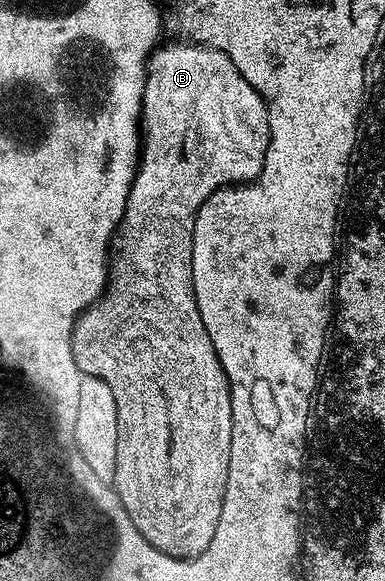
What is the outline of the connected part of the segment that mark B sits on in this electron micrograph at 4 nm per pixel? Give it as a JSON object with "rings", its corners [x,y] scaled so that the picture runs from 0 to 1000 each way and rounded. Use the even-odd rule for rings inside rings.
{"rings":[[[496,71],[468,72],[478,74],[447,74],[439,81],[426,81],[426,77],[408,79],[384,103],[384,127],[379,131],[379,224],[369,232],[364,279],[353,303],[343,313],[343,324],[332,334],[335,343],[327,346],[322,373],[312,380],[306,403],[296,411],[296,437],[286,446],[286,475],[275,484],[270,506],[234,530],[236,540],[244,539],[270,544],[262,549],[244,551],[239,563],[221,566],[218,577],[213,573],[216,568],[200,566],[190,570],[182,582],[182,609],[192,614],[197,637],[210,647],[244,647],[270,656],[291,652],[291,590],[384,590],[384,597],[395,597],[395,606],[405,609],[405,618],[416,618],[416,627],[426,632],[426,652],[436,652],[431,671],[436,671],[436,683],[444,685],[442,706],[449,709],[447,726],[436,733],[442,738],[436,778],[442,780],[442,788],[452,802],[473,814],[475,831],[483,833],[478,849],[486,866],[481,867],[478,880],[491,880],[491,892],[488,921],[457,921],[457,928],[405,928],[400,941],[408,954],[496,966],[530,952],[543,943],[545,933],[561,923],[566,890],[577,883],[577,869],[584,862],[587,821],[597,814],[597,759],[603,757],[603,678],[597,676],[597,663],[592,661],[587,642],[566,621],[566,608],[545,587],[545,573],[535,573],[532,556],[525,552],[525,546],[509,540],[514,518],[504,504],[504,491],[499,489],[499,410],[504,408],[504,387],[509,386],[514,360],[525,360],[530,348],[566,324],[649,315],[681,298],[686,279],[691,277],[691,263],[701,250],[701,208],[696,207],[696,184],[686,179],[683,167],[668,160],[660,146],[649,146],[649,139],[639,139],[639,133],[629,133],[629,126],[618,126],[608,102],[587,98],[587,91],[558,88],[551,81],[532,81]],[[561,281],[582,281],[582,296],[564,305],[561,317],[509,315],[517,308],[530,308],[538,301],[556,299],[561,294]]]}

